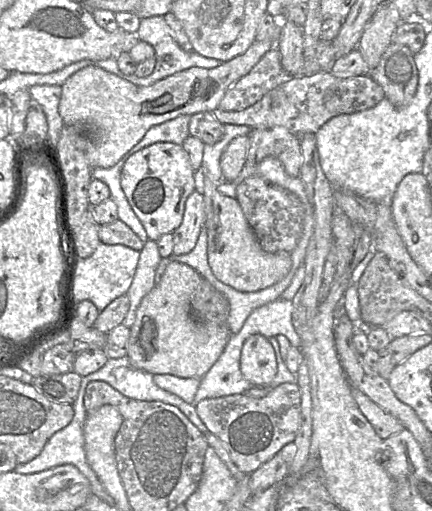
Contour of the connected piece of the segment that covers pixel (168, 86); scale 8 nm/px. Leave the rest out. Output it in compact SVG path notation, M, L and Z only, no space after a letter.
M277 38L254 41L247 51L218 67L192 67L165 77L146 87L136 86L115 74L95 66L84 67L72 74L61 86L58 111L64 125L87 127L86 160L91 168L111 168L153 126L180 115L213 112L228 89L276 45Z

